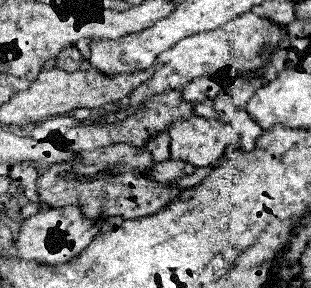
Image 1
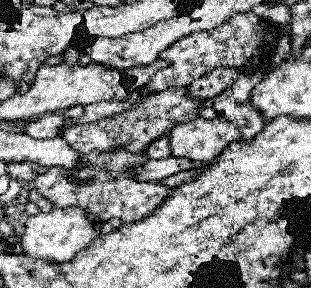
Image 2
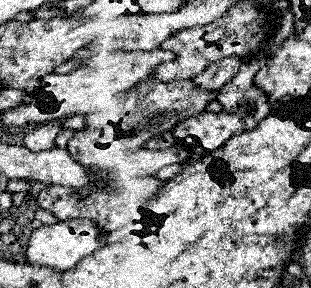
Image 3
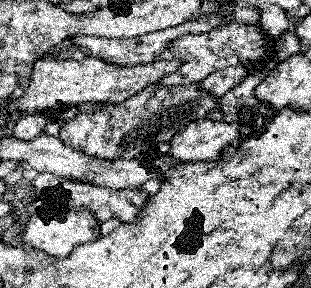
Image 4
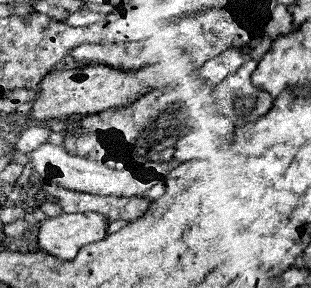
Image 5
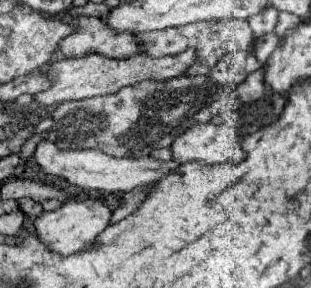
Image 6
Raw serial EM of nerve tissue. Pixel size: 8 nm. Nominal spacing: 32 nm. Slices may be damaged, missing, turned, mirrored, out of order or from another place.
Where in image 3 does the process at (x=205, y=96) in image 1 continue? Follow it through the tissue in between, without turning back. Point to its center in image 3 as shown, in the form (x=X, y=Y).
(x=219, y=74)

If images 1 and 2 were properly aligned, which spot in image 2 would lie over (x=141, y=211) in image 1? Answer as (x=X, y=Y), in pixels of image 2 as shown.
(x=139, y=213)

